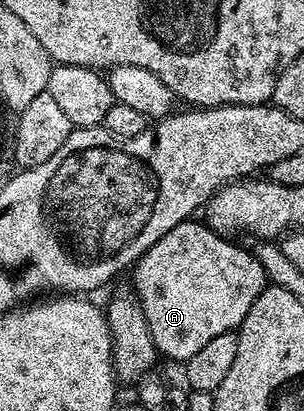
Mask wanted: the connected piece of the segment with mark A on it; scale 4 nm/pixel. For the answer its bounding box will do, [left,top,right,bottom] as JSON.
[132,221,267,361]

